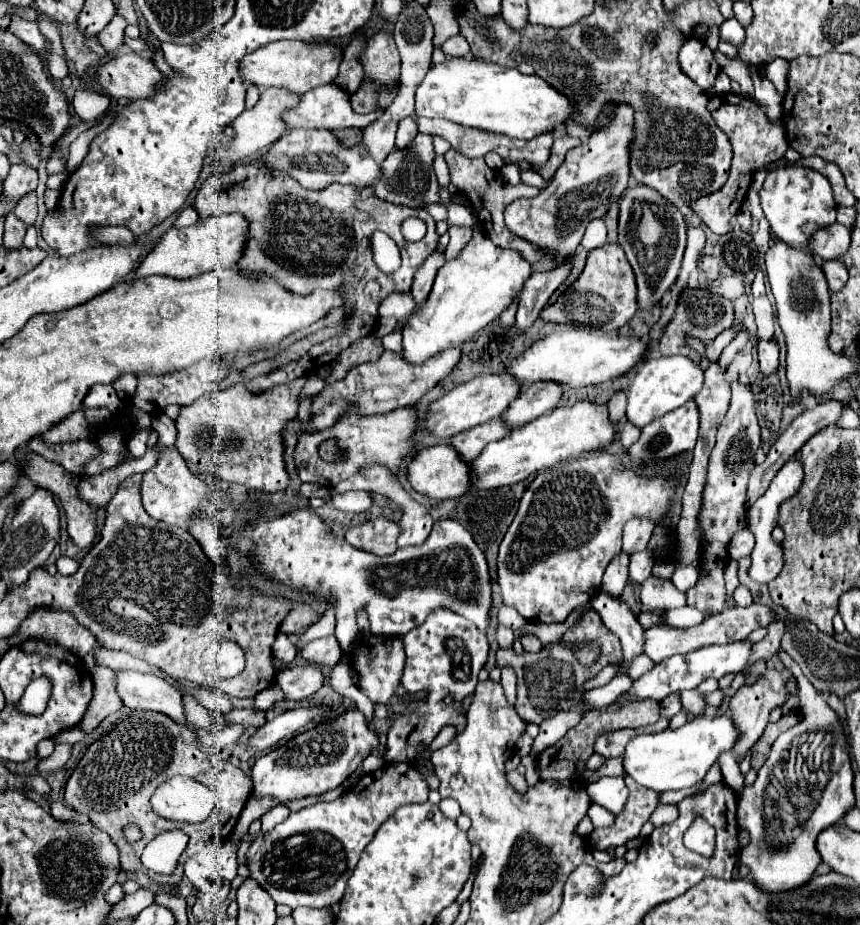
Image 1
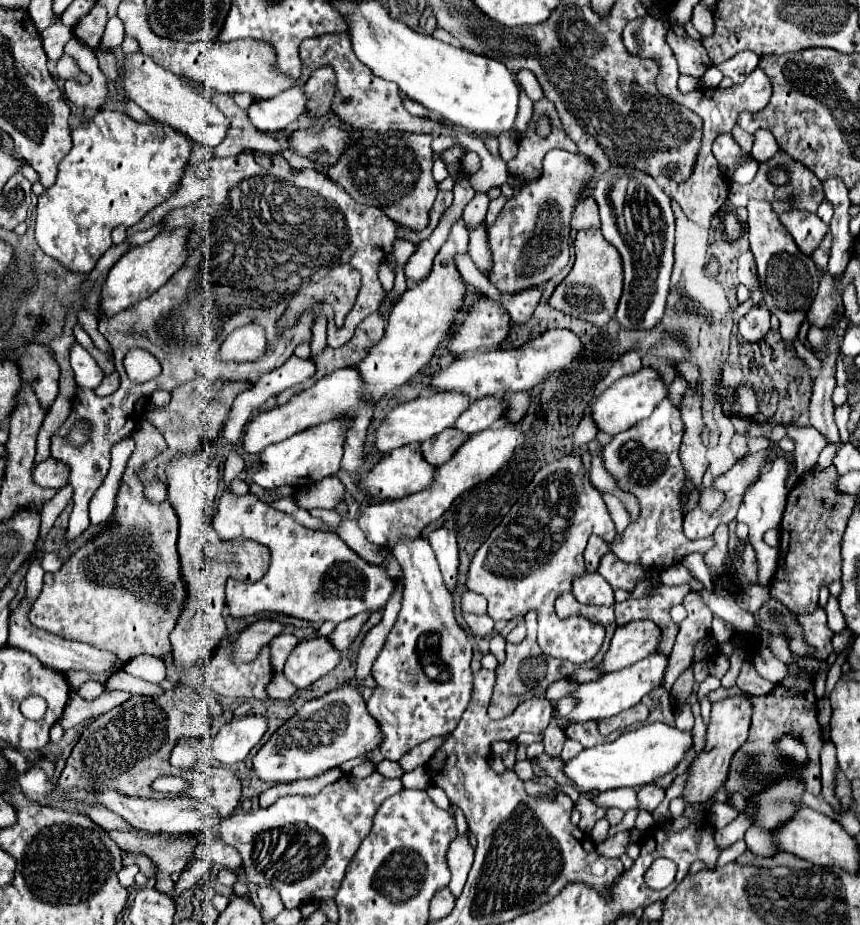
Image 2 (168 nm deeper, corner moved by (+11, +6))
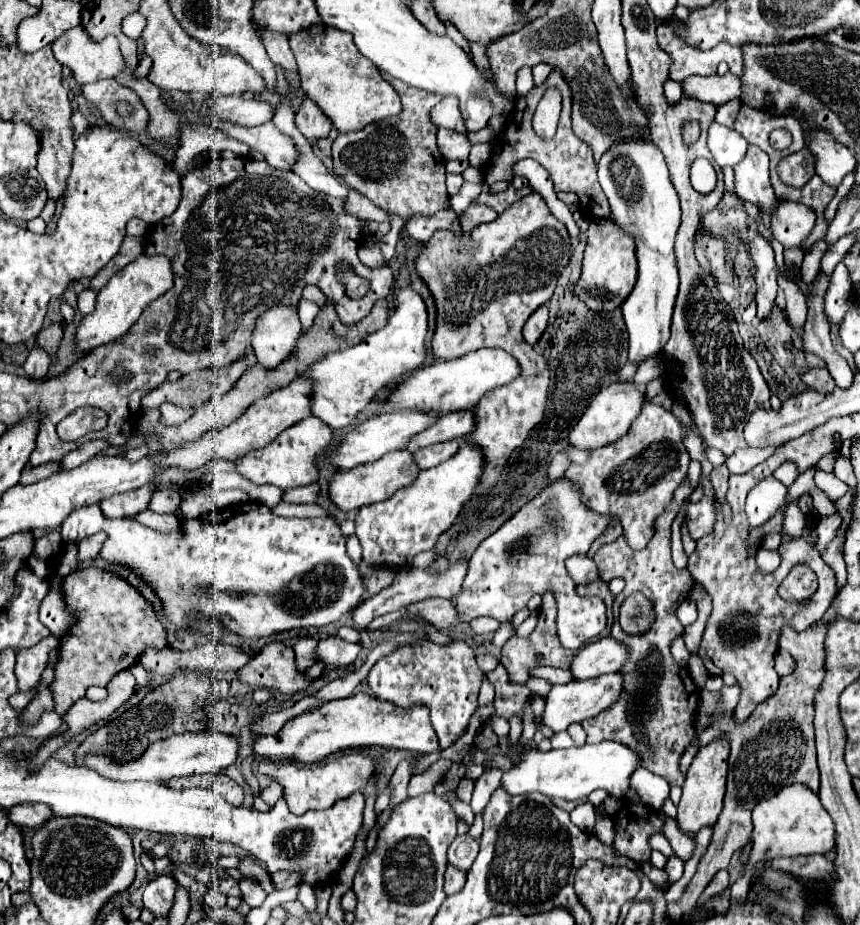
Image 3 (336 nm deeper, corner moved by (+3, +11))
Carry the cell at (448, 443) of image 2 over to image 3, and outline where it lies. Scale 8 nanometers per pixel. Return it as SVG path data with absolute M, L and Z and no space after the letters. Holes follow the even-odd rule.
M448 440L448 442L440 442L436 446L430 446L428 450L418 450L414 454L414 464L418 470L428 470L434 468L438 464L442 464L444 460L452 458L458 452L458 440Z

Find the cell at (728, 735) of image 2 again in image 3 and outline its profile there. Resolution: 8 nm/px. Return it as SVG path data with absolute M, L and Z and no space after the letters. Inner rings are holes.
M716 740L708 746L702 746L700 752L694 756L690 770L686 774L684 786L682 786L682 798L678 804L678 816L676 822L680 830L688 836L696 836L696 832L704 826L714 826L720 810L722 810L722 798L726 792L726 770L728 770L728 742Z

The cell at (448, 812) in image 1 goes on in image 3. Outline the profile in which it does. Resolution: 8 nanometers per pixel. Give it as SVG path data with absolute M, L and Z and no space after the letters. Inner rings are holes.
M454 791L448 792L448 794L446 794L446 797L447 797L449 803L451 804L452 808L454 809L457 819L463 820L469 826L471 826L473 824L474 817L475 817L474 813L471 809L471 806L469 804L466 804L466 803L460 801L457 798L456 793Z

